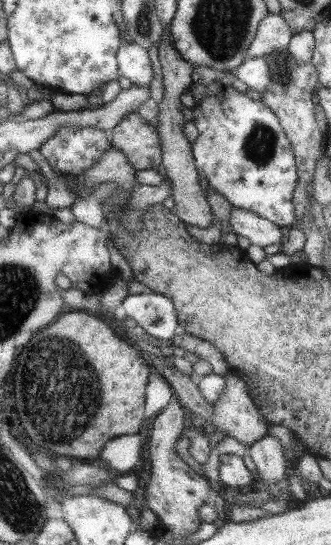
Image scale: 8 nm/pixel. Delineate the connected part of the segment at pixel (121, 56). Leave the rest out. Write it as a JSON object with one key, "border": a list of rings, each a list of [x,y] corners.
{"border":[[[138,44],[120,46],[116,52],[120,76],[127,78],[134,86],[148,88],[152,78],[152,68],[147,56],[147,51]]]}

